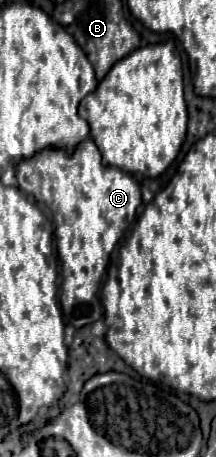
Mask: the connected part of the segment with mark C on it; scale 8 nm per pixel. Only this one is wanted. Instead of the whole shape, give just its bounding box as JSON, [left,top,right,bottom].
[16,139,142,329]

